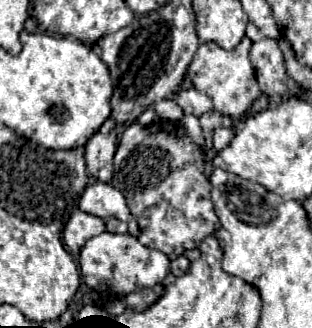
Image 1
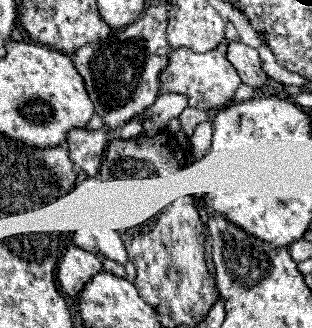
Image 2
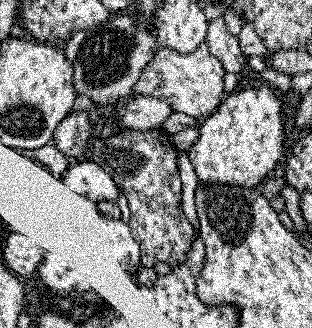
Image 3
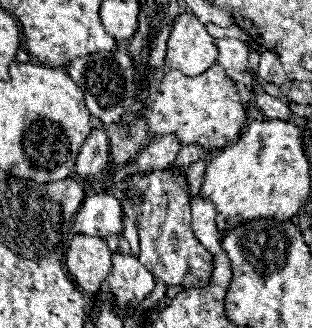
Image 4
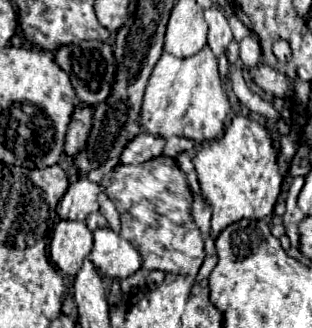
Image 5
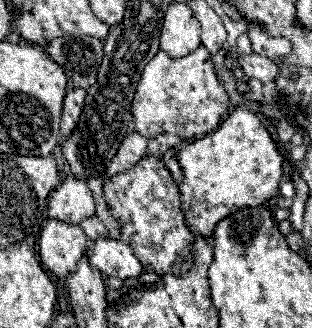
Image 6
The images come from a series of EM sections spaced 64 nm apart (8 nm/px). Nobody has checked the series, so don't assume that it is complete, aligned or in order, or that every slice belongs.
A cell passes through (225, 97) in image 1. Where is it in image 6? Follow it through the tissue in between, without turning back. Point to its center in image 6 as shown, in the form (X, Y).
(183, 97)

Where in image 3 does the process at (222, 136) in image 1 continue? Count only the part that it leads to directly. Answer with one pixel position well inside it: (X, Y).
(182, 141)

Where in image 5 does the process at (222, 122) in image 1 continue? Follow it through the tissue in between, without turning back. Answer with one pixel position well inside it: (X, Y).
(177, 145)

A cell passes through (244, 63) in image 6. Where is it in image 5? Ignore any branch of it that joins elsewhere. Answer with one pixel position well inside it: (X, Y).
(278, 84)

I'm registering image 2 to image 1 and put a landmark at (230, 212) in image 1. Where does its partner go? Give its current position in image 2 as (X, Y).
(225, 268)

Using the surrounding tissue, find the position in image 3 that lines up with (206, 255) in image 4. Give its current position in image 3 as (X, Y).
(186, 230)

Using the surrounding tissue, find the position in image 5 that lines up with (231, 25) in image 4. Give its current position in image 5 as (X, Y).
(221, 2)

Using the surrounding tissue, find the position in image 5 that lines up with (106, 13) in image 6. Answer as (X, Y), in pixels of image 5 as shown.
(109, 18)

